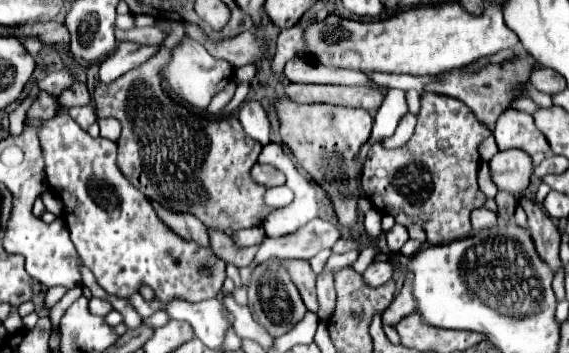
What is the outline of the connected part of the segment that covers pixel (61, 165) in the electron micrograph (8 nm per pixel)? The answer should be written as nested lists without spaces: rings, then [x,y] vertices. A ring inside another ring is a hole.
[[[67,111],[47,121],[27,123],[41,127],[39,141],[45,153],[47,183],[63,199],[71,241],[101,289],[115,297],[129,297],[145,283],[153,287],[163,303],[171,299],[197,303],[219,295],[225,281],[225,263],[213,251],[199,253],[199,245],[175,237],[159,221],[153,205],[119,173],[113,141],[93,139]]]

